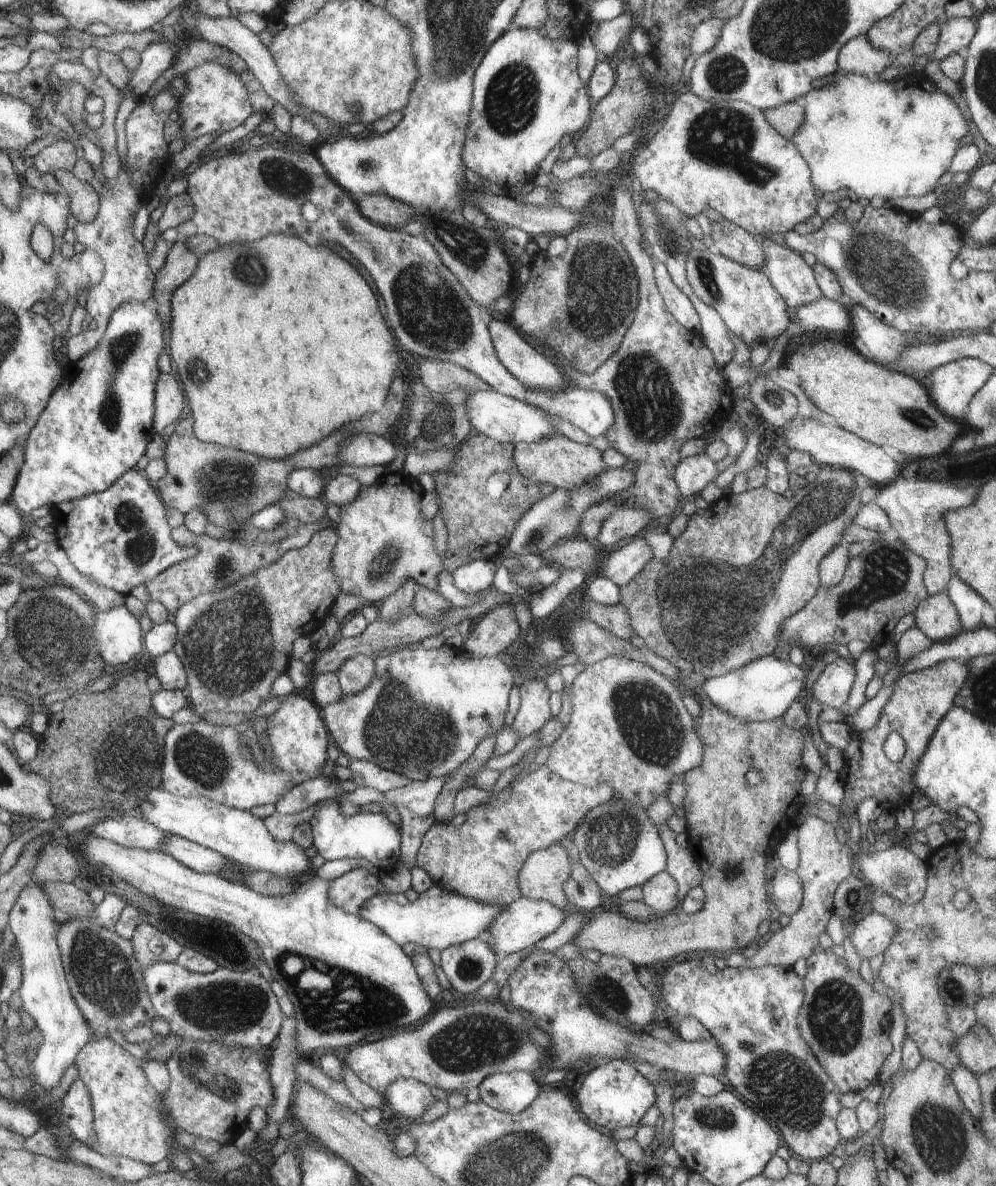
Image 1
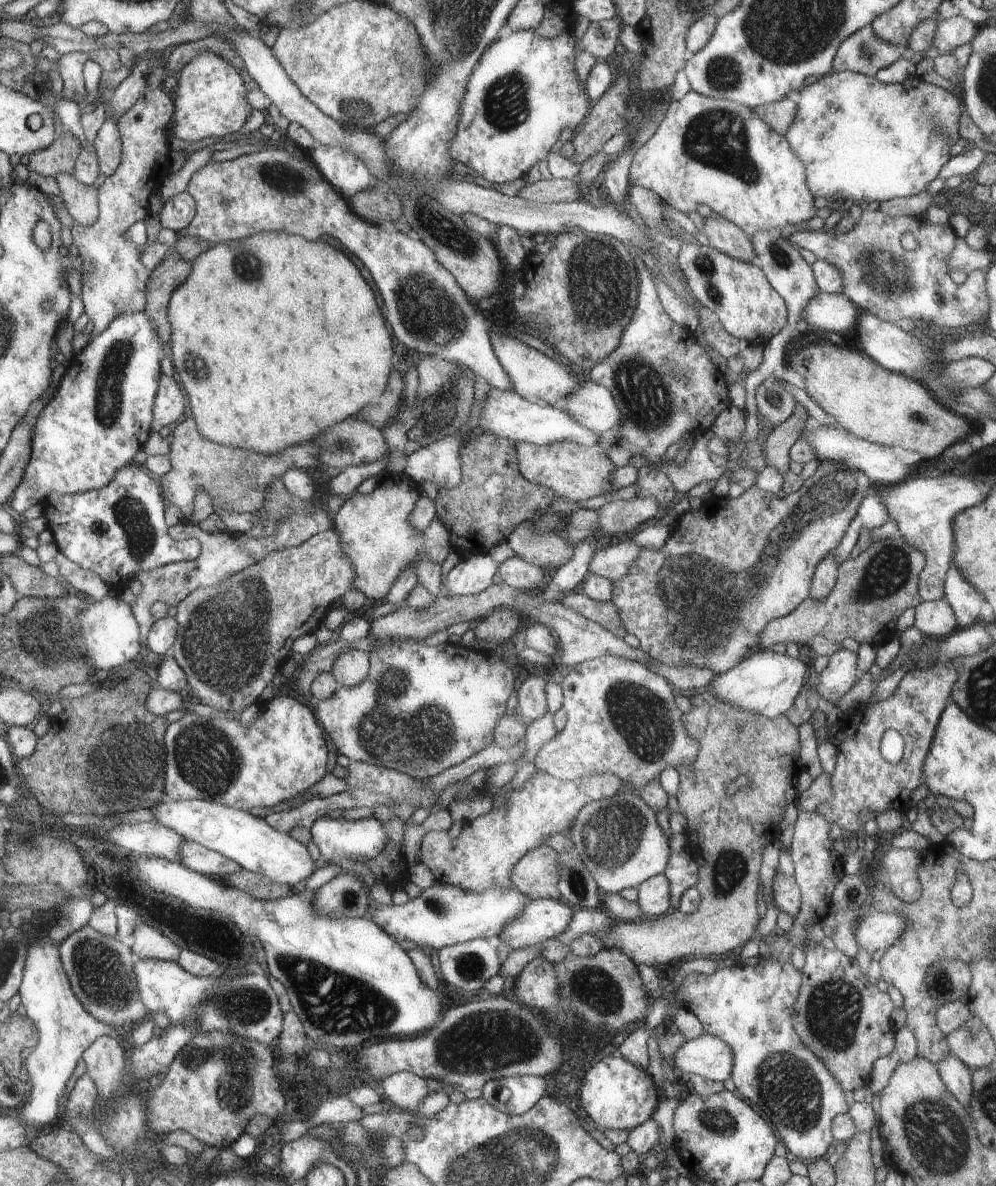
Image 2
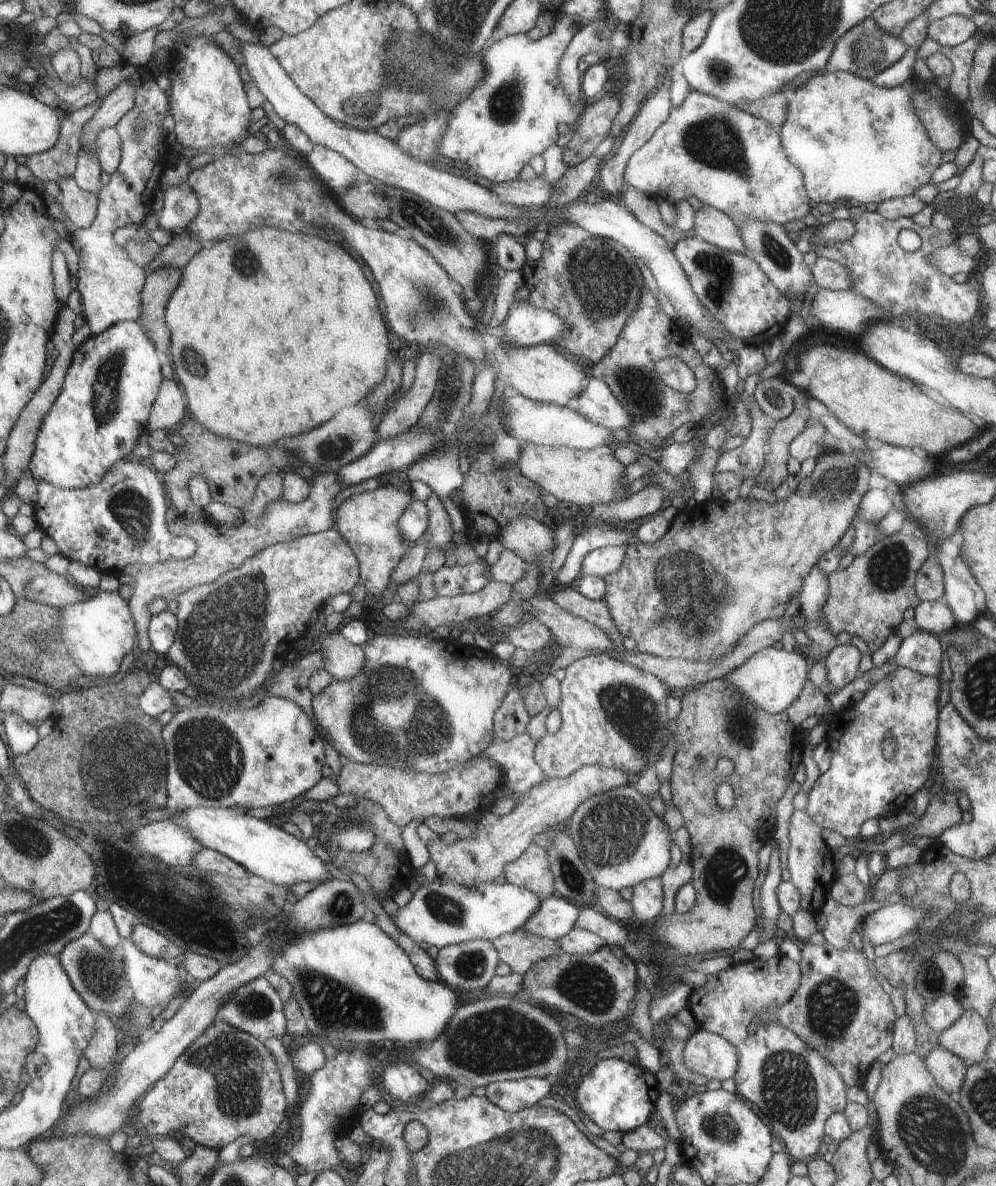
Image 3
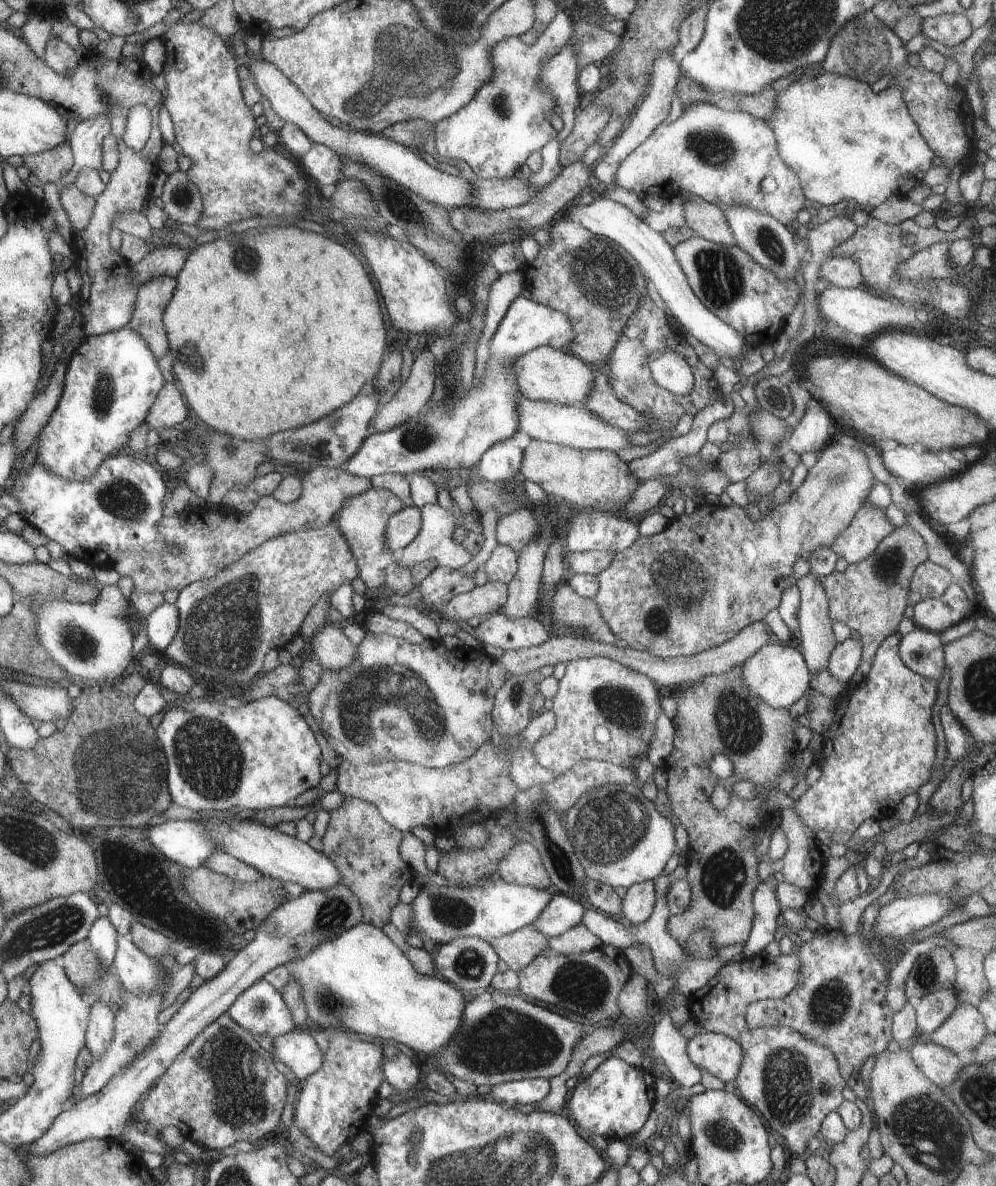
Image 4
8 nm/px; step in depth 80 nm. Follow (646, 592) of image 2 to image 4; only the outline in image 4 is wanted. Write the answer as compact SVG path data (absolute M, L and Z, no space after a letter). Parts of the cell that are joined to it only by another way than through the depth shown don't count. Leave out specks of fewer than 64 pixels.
M854 437L841 442L831 441L818 453L818 462L810 468L806 480L804 480L800 488L796 489L792 500L783 505L772 505L769 515L761 520L754 522L746 514L746 510L735 503L732 506L718 506L705 502L703 505L699 505L697 510L693 514L690 514L690 516L688 514L675 516L670 520L669 526L666 526L659 534L648 536L648 538L646 536L639 536L635 545L616 553L612 565L608 566L608 569L600 570L600 573L596 574L598 592L594 594L594 600L596 600L598 608L600 608L600 614L604 616L604 620L608 624L608 628L614 632L616 638L628 643L627 646L631 649L648 652L648 654L655 655L656 657L668 658L695 656L696 654L704 653L704 650L709 650L724 645L724 642L731 641L732 638L736 637L736 634L740 633L740 630L747 629L748 624L752 625L753 623L763 622L764 616L770 610L778 609L787 589L790 586L797 585L798 576L795 575L794 569L794 564L796 564L797 560L804 558L808 561L808 554L811 554L812 550L816 550L818 546L831 549L836 534L840 534L842 530L848 528L848 524L854 519L856 512L860 510L860 506L868 498L868 494L870 494L873 488L874 476L870 471L865 451L862 451L857 443Z

